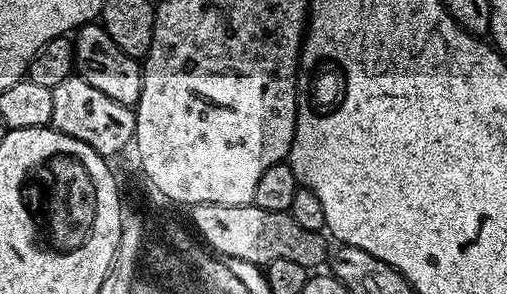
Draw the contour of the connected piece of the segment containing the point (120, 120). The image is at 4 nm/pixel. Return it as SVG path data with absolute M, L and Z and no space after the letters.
M71 76L62 80L60 84L56 84L55 87L50 88L50 91L52 92L50 126L53 129L64 132L68 136L88 144L88 148L92 148L107 160L113 159L113 154L120 153L126 145L129 147L133 143L134 110L116 100L112 100L112 96L104 96L104 92L100 92L100 88L92 88L92 84L88 84L88 80L84 80L81 76Z

